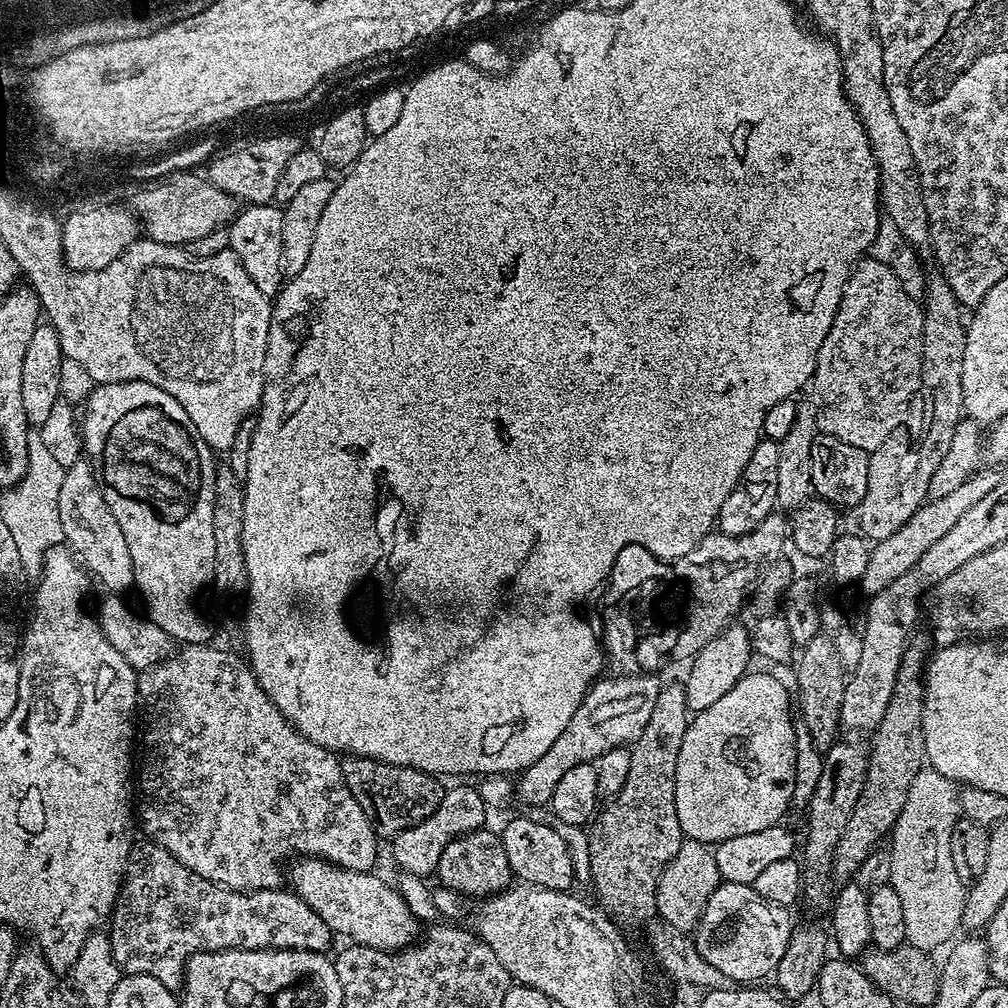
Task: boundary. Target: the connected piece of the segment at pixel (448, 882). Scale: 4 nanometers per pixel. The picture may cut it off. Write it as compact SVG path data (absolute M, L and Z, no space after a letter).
M485 826L479 828L477 832L467 832L465 836L450 842L446 850L442 850L442 858L438 858L434 876L435 879L440 879L439 883L443 887L464 898L467 896L487 898L505 891L513 883L510 858L506 858L506 846L502 846L500 832L496 830L491 832L490 828Z

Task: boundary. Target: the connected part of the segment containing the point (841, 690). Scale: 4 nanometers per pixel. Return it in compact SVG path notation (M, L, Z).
M817 634L808 644L803 645L801 656L796 663L796 692L798 694L798 706L800 708L800 720L804 723L812 741L821 752L828 751L839 737L840 716L842 698L845 696L846 670L841 666L841 660L837 656L835 643L825 635Z

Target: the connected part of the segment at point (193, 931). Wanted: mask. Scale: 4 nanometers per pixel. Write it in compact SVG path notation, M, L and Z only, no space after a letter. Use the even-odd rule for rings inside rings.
M144 842L144 845L133 847L128 853L127 866L124 868L124 879L121 880L120 896L110 917L108 937L114 950L114 962L121 973L129 976L149 976L158 978L162 986L171 992L179 993L184 983L186 961L193 952L225 952L231 948L242 950L302 950L303 952L329 951L334 933L302 897L295 891L264 889L261 892L236 892L223 884L202 878L194 874L174 854L170 854L157 844Z

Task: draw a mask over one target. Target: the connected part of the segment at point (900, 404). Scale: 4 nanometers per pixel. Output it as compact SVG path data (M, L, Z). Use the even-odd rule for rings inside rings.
M864 258L857 263L848 275L848 281L844 287L844 293L840 299L838 310L834 314L834 322L830 326L830 332L826 334L826 340L822 342L822 350L818 350L818 362L814 366L814 374L810 381L810 392L816 395L814 399L815 407L818 409L816 417L817 429L825 436L837 436L842 442L846 442L850 446L858 446L858 450L871 454L874 450L878 450L878 446L882 446L882 442L889 438L895 428L905 423L908 411L912 408L916 396L921 395L920 387L920 371L922 370L922 342L924 341L924 309L914 297L908 296L906 290L903 289L902 282L892 273L891 269L885 264L871 258Z

